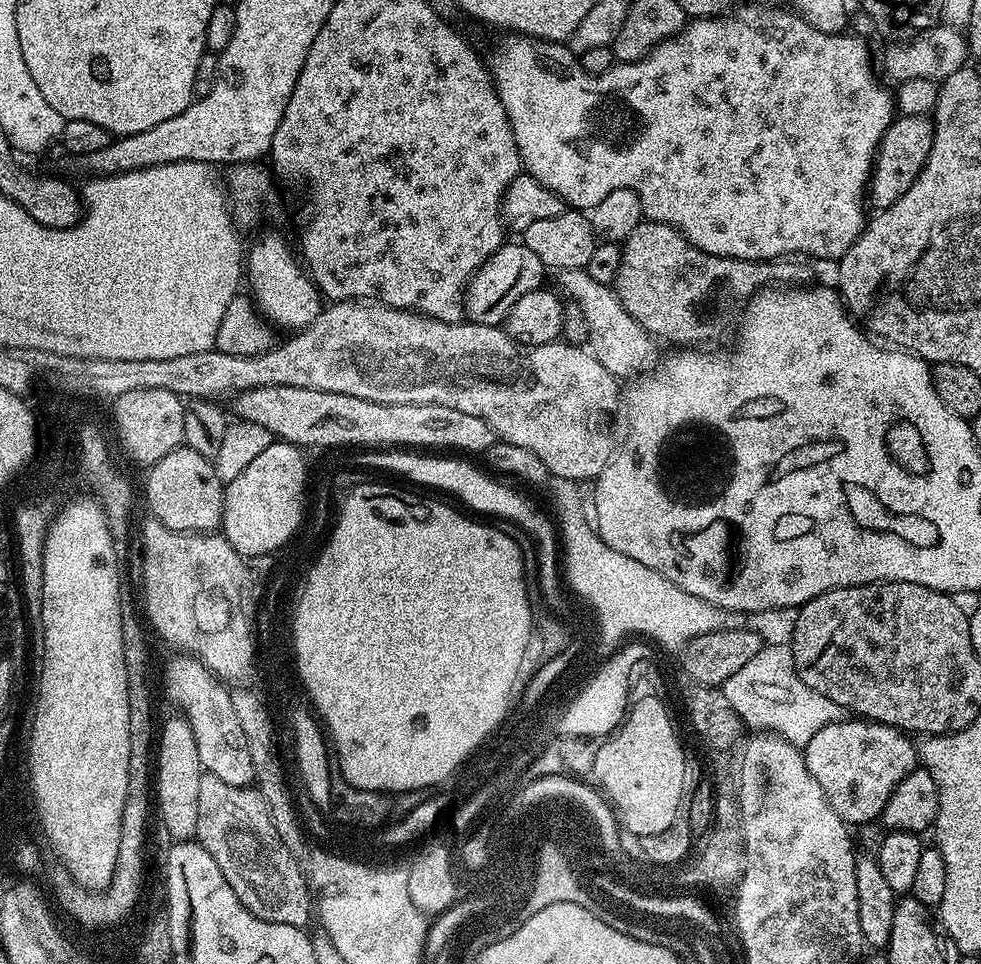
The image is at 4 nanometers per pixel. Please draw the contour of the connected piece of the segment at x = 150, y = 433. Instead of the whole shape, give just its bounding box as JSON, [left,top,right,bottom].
[112,390,186,466]

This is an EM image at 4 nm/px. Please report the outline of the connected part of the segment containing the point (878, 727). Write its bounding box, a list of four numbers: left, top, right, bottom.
[802,718,918,826]

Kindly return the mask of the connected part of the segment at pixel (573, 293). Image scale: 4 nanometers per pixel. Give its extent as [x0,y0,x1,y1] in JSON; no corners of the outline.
[562,268,658,378]

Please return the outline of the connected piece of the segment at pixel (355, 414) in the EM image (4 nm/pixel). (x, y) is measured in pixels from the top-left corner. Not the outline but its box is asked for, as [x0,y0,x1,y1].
[231,386,498,454]

